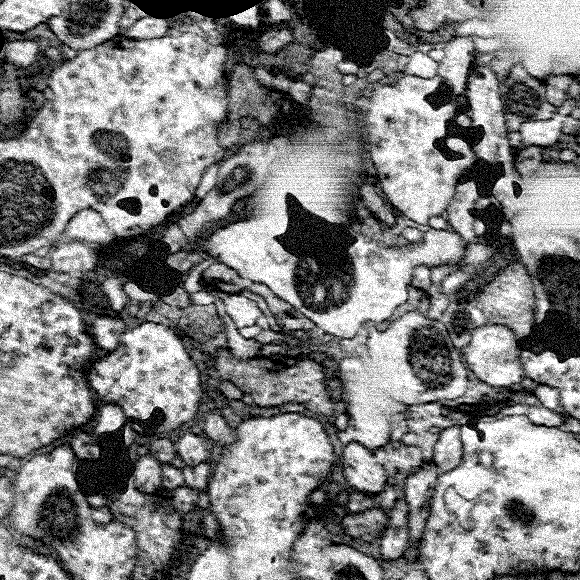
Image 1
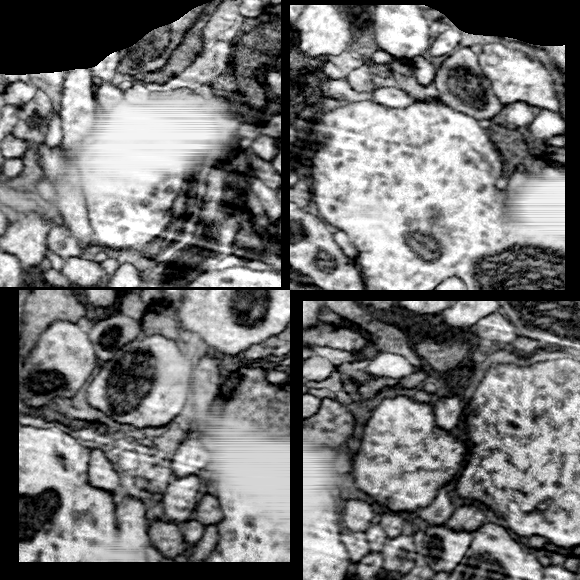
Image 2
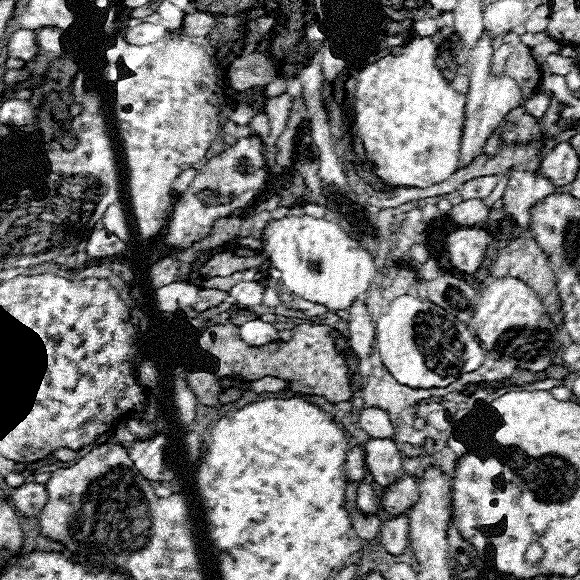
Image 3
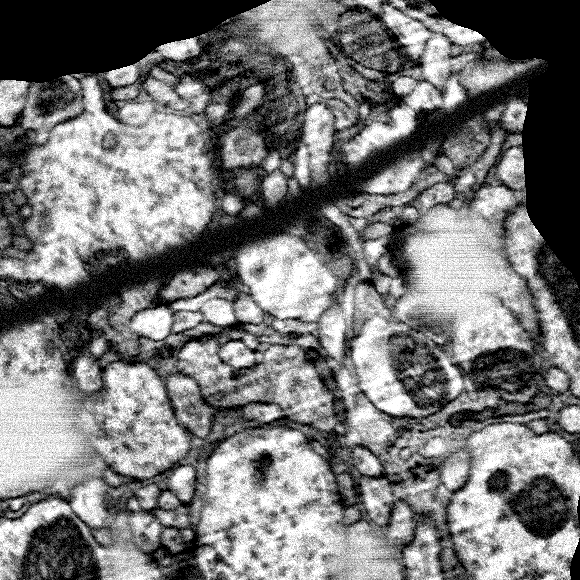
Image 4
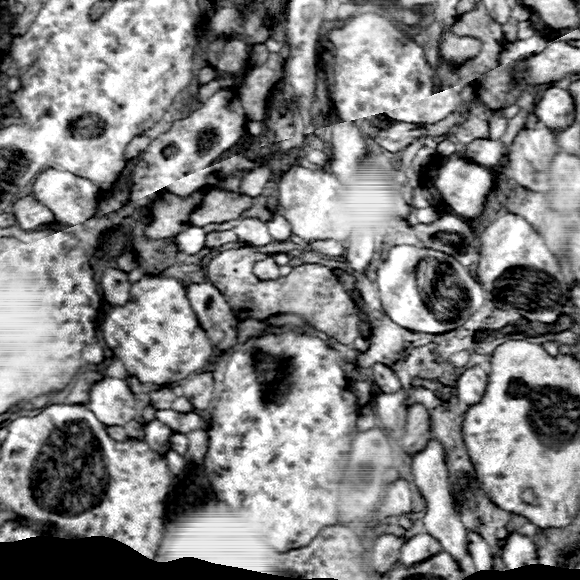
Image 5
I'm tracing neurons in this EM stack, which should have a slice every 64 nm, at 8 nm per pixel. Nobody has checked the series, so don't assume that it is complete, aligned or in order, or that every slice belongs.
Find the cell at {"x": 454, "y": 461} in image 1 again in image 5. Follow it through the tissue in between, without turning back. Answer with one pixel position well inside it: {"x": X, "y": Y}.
{"x": 472, "y": 386}

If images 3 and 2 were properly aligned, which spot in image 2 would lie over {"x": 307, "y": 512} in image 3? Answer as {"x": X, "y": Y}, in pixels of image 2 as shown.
{"x": 248, "y": 550}

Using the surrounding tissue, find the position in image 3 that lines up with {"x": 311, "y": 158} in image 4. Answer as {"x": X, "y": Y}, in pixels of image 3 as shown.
{"x": 322, "y": 83}

